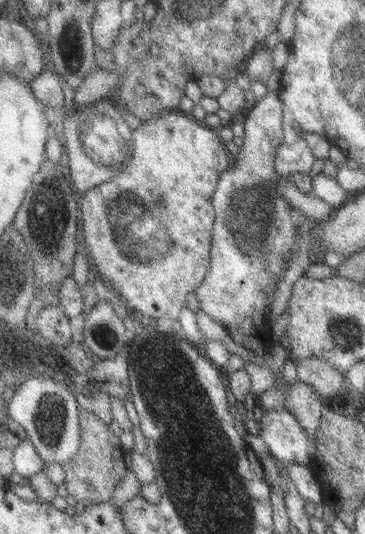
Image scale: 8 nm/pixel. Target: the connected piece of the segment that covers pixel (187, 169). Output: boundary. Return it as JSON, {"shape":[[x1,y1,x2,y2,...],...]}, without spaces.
{"shape":[[166,111,152,120,142,122,138,128,130,131,129,149,122,164,116,167,116,171,111,177,98,186,90,188,86,192,81,193,80,198,80,230,82,230,82,241,86,246,86,259,88,264,92,265,98,273,101,281,116,294,122,303,128,309,134,308,138,314,146,318,158,320,158,318,170,318,176,321,180,311,186,307,186,296,194,293,194,290,200,285,201,280,206,275,209,268,210,258,210,232,213,232,214,211,211,203,211,195,215,189,218,177,232,163,232,158,226,148,221,143,218,134,210,129,198,124,189,115,178,111]]}

